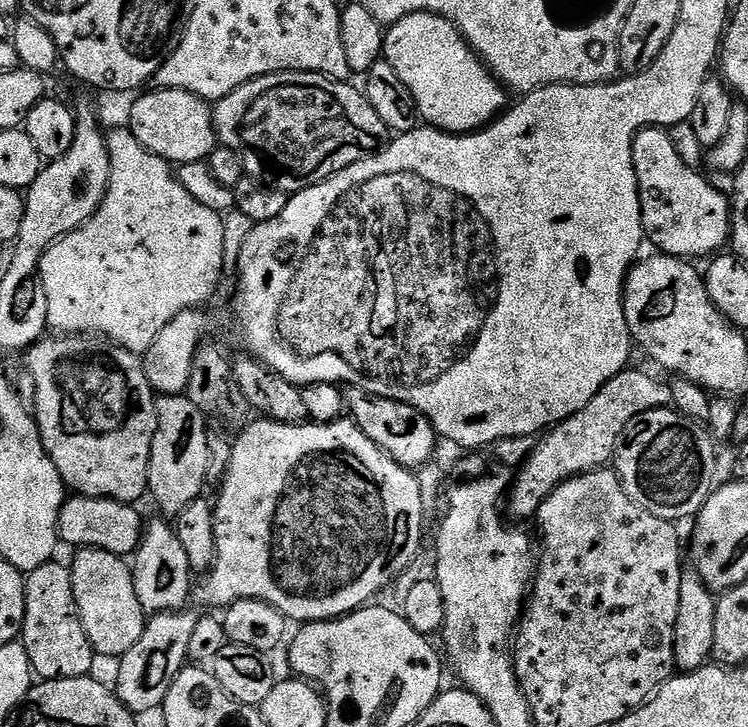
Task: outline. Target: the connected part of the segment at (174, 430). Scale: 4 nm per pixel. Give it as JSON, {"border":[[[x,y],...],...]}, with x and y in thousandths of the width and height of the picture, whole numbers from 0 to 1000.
{"border":[[[250,542],[215,543],[209,553],[211,586],[198,642],[198,677],[209,686],[218,708],[233,713],[254,691],[269,686],[278,659],[278,590],[275,574]]]}

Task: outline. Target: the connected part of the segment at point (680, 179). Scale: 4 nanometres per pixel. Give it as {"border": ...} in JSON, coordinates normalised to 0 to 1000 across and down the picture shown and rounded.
{"border":[[[886,175],[860,176],[850,183],[845,210],[865,334],[890,352],[951,354],[961,348],[967,343],[963,340],[975,334],[979,318],[975,271],[969,265],[967,270],[940,242],[940,235],[917,228],[917,223],[906,217],[897,186]]]}

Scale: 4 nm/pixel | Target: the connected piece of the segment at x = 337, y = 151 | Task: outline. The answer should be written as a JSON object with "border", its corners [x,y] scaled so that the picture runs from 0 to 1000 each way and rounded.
{"border":[[[368,99],[360,105],[346,105],[344,110],[326,116],[318,124],[309,127],[302,135],[287,139],[289,191],[298,202],[313,206],[318,212],[318,217],[326,230],[328,243],[346,248],[369,259],[373,264],[394,267],[421,253],[429,253],[432,248],[441,246],[448,237],[463,234],[463,228],[487,219],[488,215],[507,209],[509,204],[515,202],[521,187],[521,177],[513,172],[511,162],[505,162],[505,151],[500,151],[500,146],[495,146],[491,132],[480,120],[469,121],[468,117],[469,114],[459,110],[443,110],[440,105],[426,105],[424,99]]]}

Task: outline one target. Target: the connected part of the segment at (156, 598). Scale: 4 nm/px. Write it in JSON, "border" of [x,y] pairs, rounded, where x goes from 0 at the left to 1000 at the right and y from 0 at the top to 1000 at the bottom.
{"border":[[[213,714],[197,717],[193,741],[174,770],[179,812],[184,817],[184,828],[190,828],[193,840],[198,845],[245,838],[250,832],[246,829],[250,828],[251,818],[255,814],[258,818],[259,814],[259,788],[249,768],[249,757],[243,757],[243,746],[238,746],[235,728],[223,714]]]}

